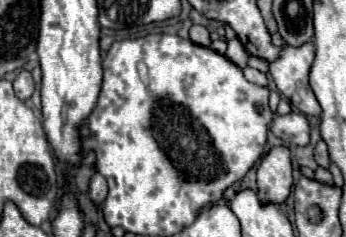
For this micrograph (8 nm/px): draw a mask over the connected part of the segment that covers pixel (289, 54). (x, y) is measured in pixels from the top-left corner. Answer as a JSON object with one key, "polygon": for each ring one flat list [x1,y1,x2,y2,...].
{"polygon":[[286,46,276,62,270,64,270,74,278,90,290,100,296,110,304,110,308,116,320,116,322,108,308,84,310,66,314,62,314,46]]}

